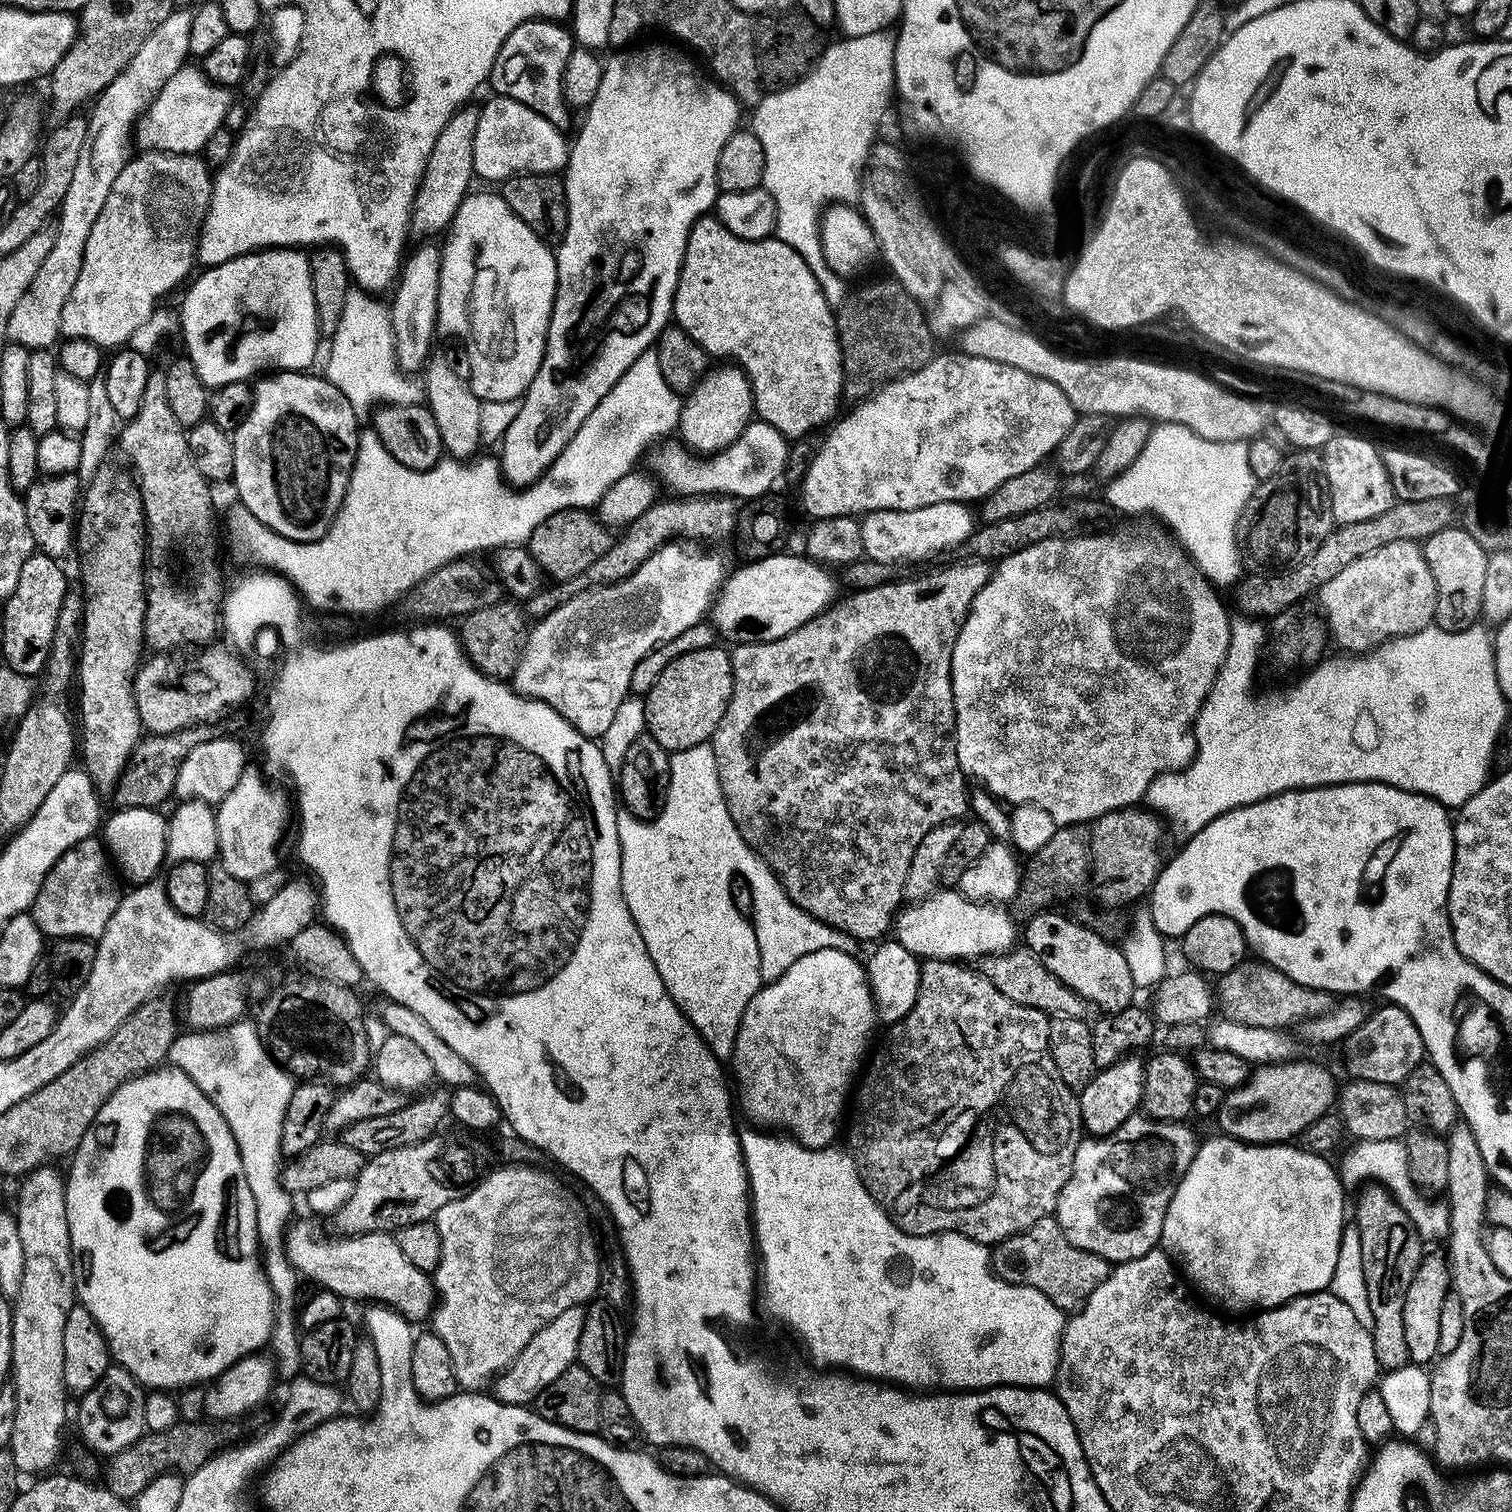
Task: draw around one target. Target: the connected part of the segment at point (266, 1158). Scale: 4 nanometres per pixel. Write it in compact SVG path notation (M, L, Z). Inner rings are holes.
M241 1018L235 1024L229 1024L224 1031L220 1030L184 1030L177 1035L168 1048L167 1063L173 1068L182 1070L218 1106L222 1118L226 1118L226 1124L230 1126L230 1134L234 1134L234 1142L240 1151L242 1158L242 1170L246 1174L246 1186L250 1186L250 1194L254 1194L254 1210L256 1211L256 1225L258 1226L258 1242L260 1243L260 1258L264 1265L264 1273L272 1287L272 1297L276 1299L276 1315L293 1315L297 1307L296 1291L302 1283L292 1263L286 1254L286 1237L293 1223L292 1200L293 1193L288 1192L280 1181L282 1160L280 1157L280 1142L282 1140L282 1122L286 1118L288 1103L292 1097L294 1080L289 1073L277 1064L276 1059L264 1046L260 1039L257 1025Z

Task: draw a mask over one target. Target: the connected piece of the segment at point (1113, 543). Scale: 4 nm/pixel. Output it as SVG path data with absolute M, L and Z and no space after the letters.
M1120 528L1117 532L1088 532L1085 536L1047 536L1042 542L1019 548L999 561L991 569L986 586L978 590L958 634L958 642L954 642L952 655L956 749L965 777L981 780L979 783L998 801L1009 800L1012 806L1030 803L1042 806L1058 826L1088 824L1107 812L1139 805L1147 797L1154 778L1163 772L1179 772L1194 758L1196 736L1192 726L1226 658L1232 620L1216 597L1213 585L1201 574L1191 556L1160 528Z

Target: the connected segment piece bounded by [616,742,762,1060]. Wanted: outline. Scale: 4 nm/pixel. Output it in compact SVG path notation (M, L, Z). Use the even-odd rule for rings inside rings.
M711 743L671 753L666 764L667 780L668 789L664 792L660 813L658 808L655 815L648 819L627 810L616 813L624 901L667 992L700 1032L711 1052L726 1060L736 1047L741 1014L745 1012L749 999L762 986L758 938L752 929L751 919L740 913L732 897L734 877L740 876L748 860L757 860L759 855L742 838L730 816L720 789Z

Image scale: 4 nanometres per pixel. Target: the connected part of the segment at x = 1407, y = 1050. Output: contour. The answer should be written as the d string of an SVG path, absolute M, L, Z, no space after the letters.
M1384 1002L1381 1005L1381 1008L1374 1010L1372 1008L1367 1013L1365 1020L1352 1032L1350 1039L1347 1041L1349 1072L1347 1075L1366 1082L1382 1082L1383 1084L1400 1086L1418 1065L1425 1063L1426 1053L1422 1042L1422 1034L1418 1030L1418 1026L1414 1026L1414 1018L1410 1018L1410 1014L1406 1014L1406 1010L1402 1010L1397 1004Z

